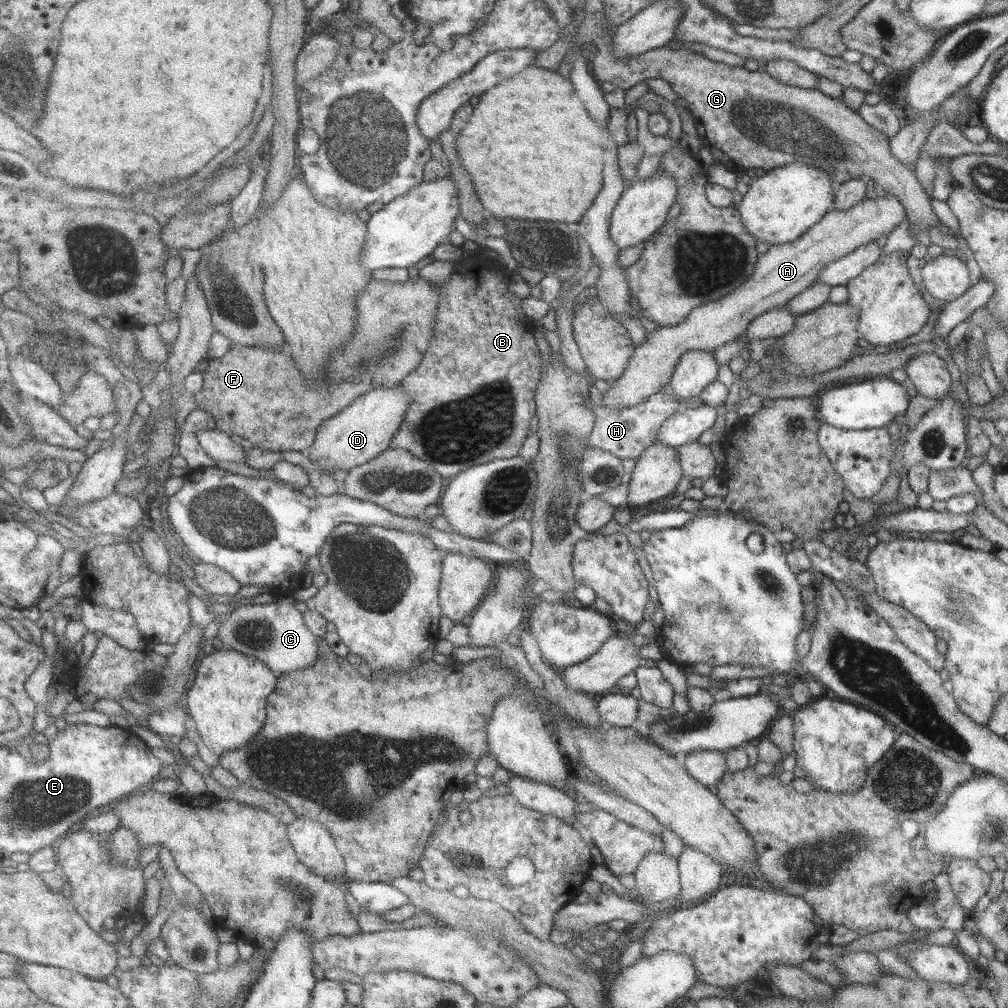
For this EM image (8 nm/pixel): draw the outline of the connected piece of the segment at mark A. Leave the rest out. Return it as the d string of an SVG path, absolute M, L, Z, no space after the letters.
M893 196L864 198L849 210L827 211L819 222L791 242L771 245L767 251L758 255L753 272L738 288L718 300L692 309L677 325L657 328L636 346L624 373L610 383L604 394L601 393L602 406L633 406L649 396L659 395L658 390L670 381L679 358L685 352L713 352L718 346L736 340L759 314L785 306L793 296L813 285L823 267L849 254L855 247L876 240L881 234L886 236L905 218L901 203Z

